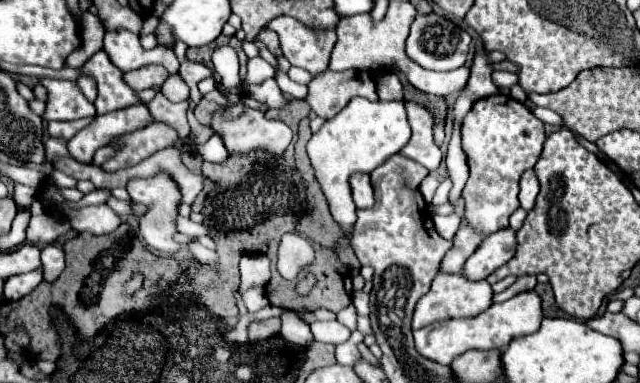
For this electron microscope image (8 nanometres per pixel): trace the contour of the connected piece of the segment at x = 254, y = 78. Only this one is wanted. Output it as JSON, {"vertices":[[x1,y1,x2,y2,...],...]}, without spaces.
{"vertices":[[251,58,247,62,247,76,245,76,243,84,237,86,239,94,241,96,245,94,245,84,261,84,267,78,273,78,273,66,263,58]]}

